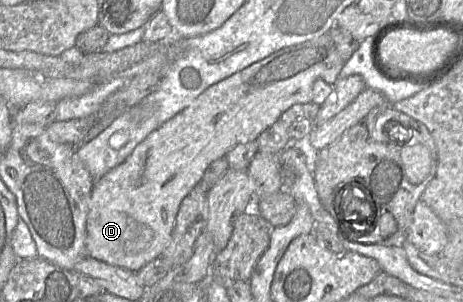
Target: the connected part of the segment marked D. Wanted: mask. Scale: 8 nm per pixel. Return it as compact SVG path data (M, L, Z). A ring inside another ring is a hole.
M326 32L303 43L282 48L208 87L189 106L152 131L121 164L94 182L86 221L87 256L133 272L160 257L171 241L182 200L202 181L208 166L225 157L236 145L255 141L291 106L310 103L316 80L333 85L345 63Z

